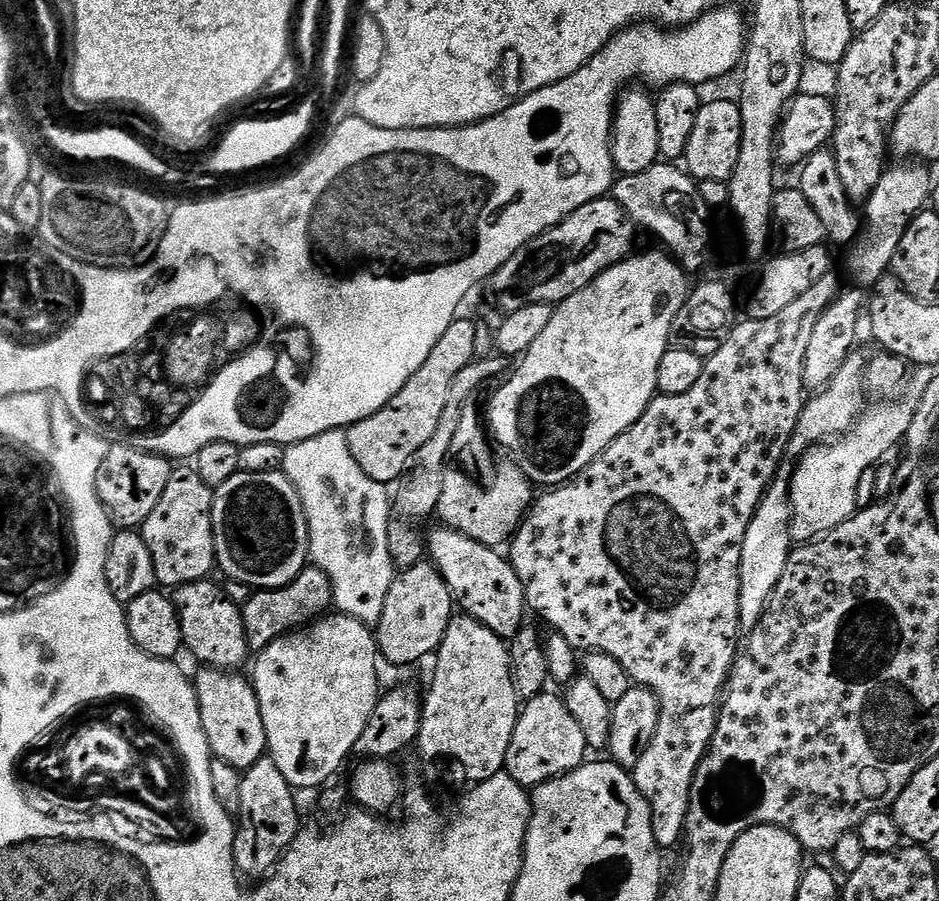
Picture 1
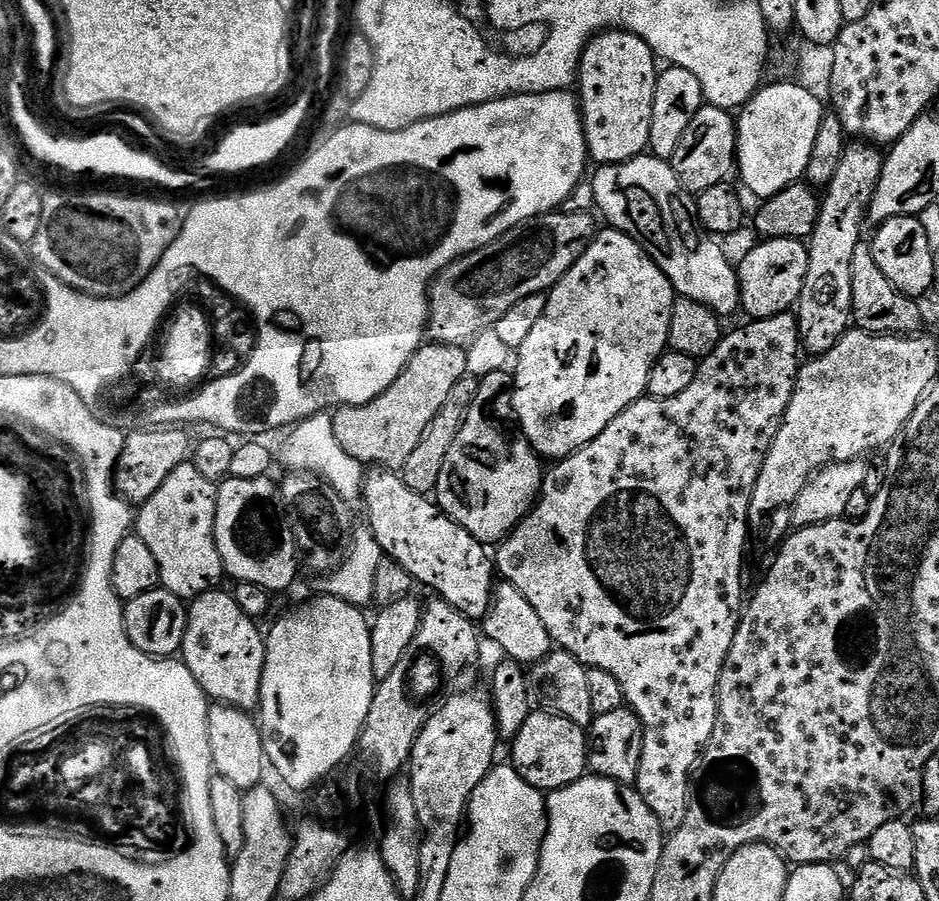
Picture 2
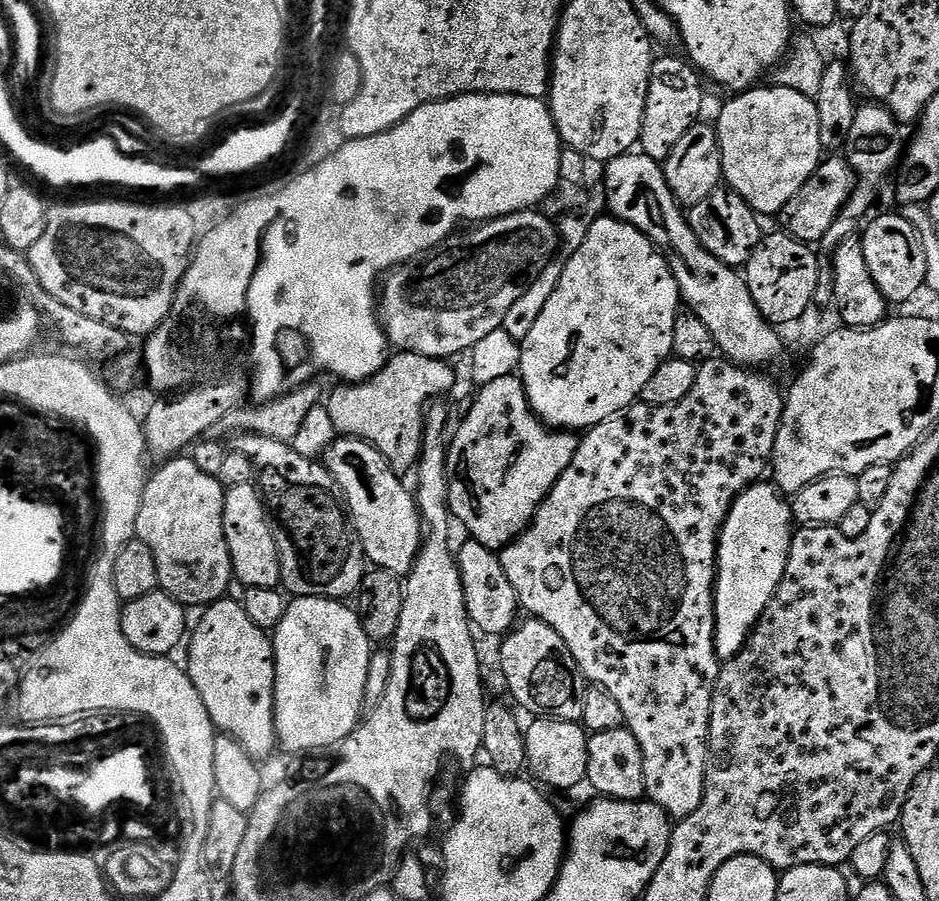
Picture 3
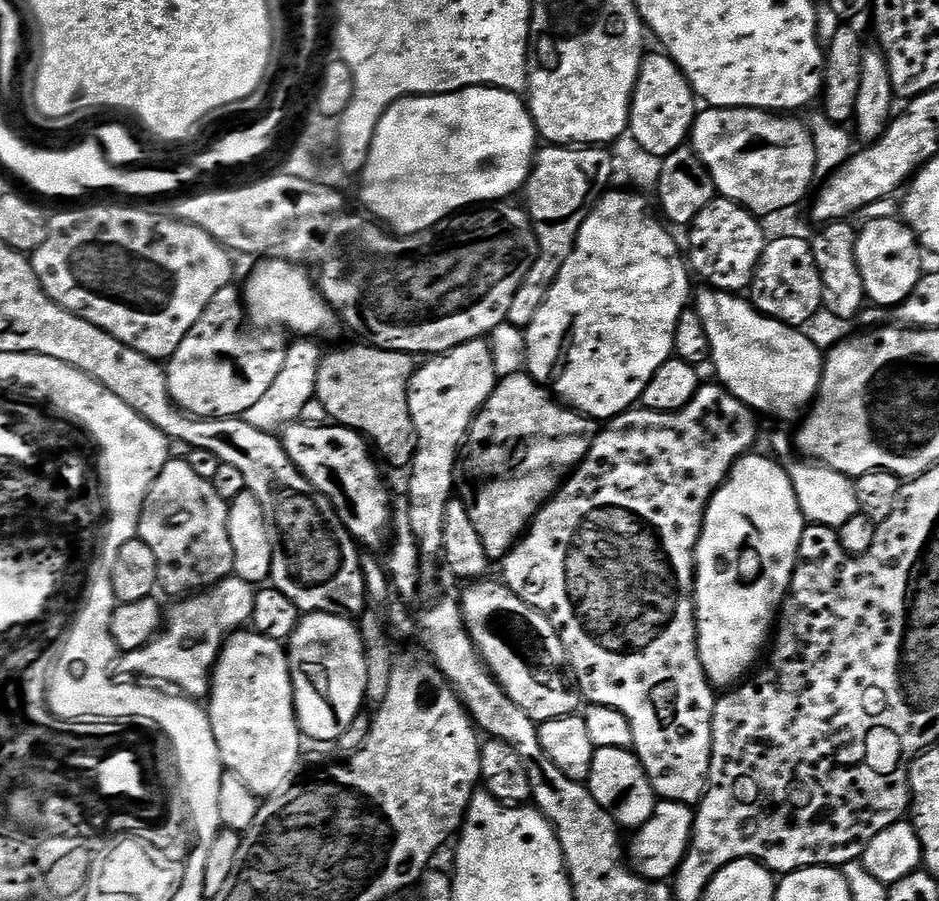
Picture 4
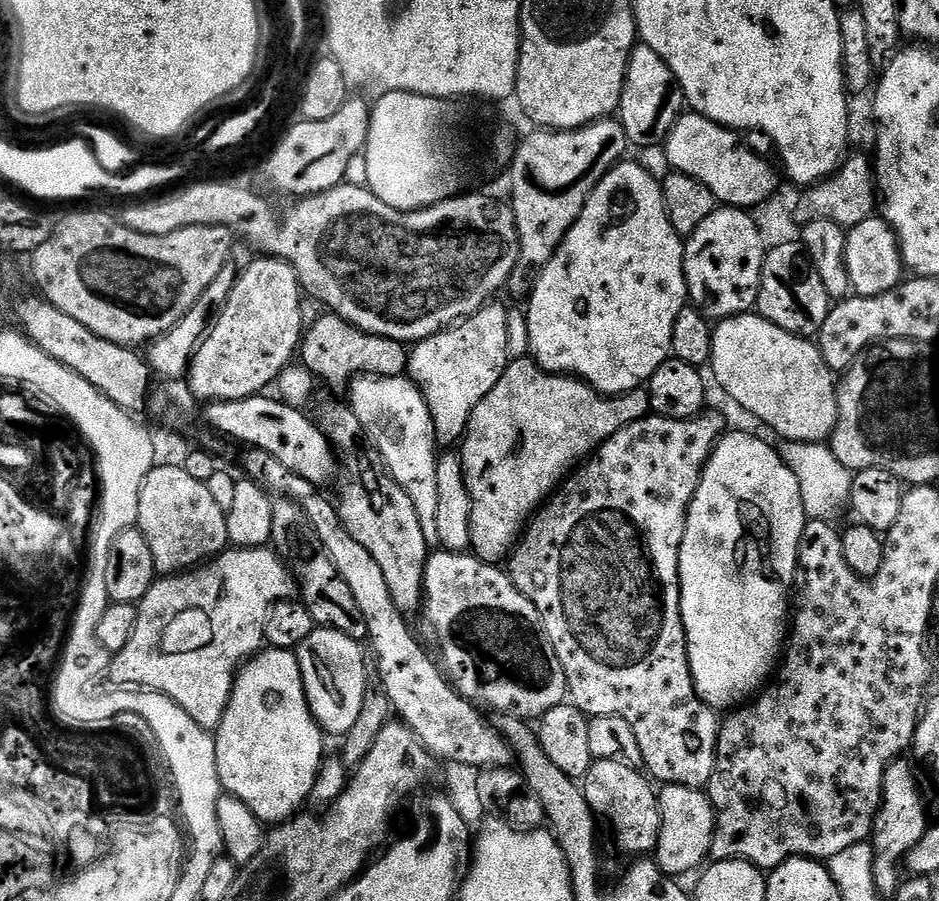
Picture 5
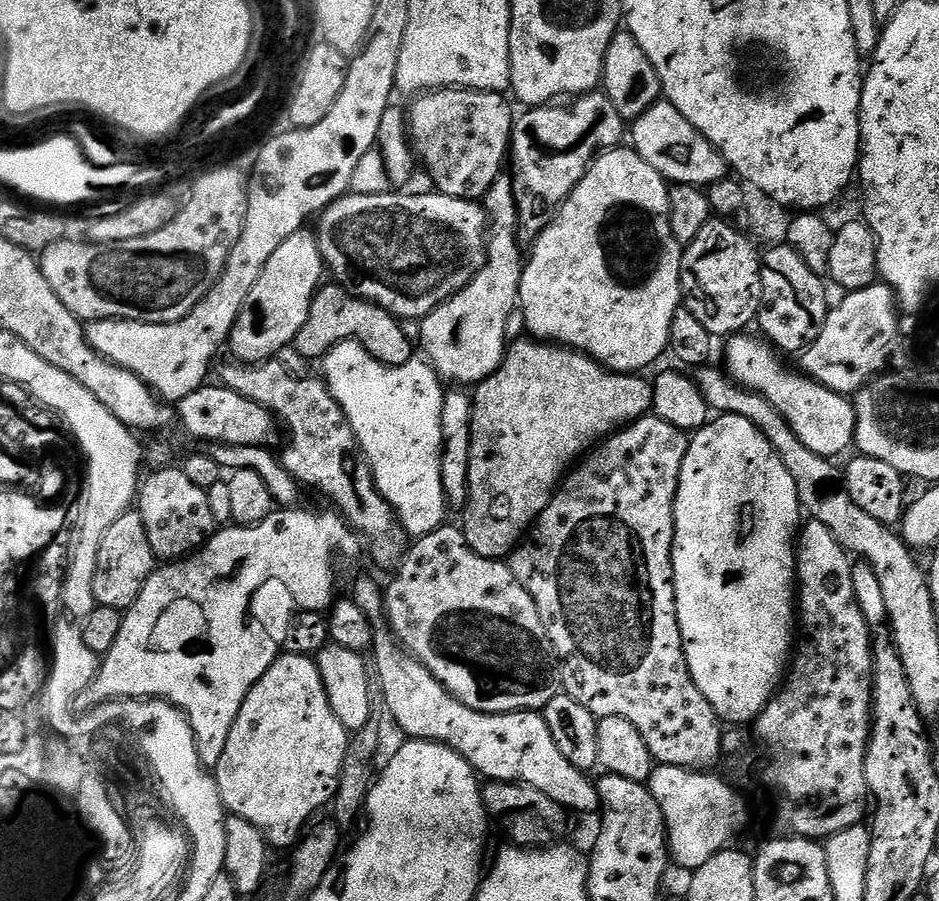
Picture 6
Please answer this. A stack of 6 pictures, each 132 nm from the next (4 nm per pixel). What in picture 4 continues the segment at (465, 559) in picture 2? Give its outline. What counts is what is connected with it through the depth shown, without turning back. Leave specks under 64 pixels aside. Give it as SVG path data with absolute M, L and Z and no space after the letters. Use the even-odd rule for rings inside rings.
M335 422L324 424L285 424L282 443L290 462L328 500L347 526L352 539L368 550L380 547L392 522L392 506L382 484L377 466L368 454L370 444L360 433Z

